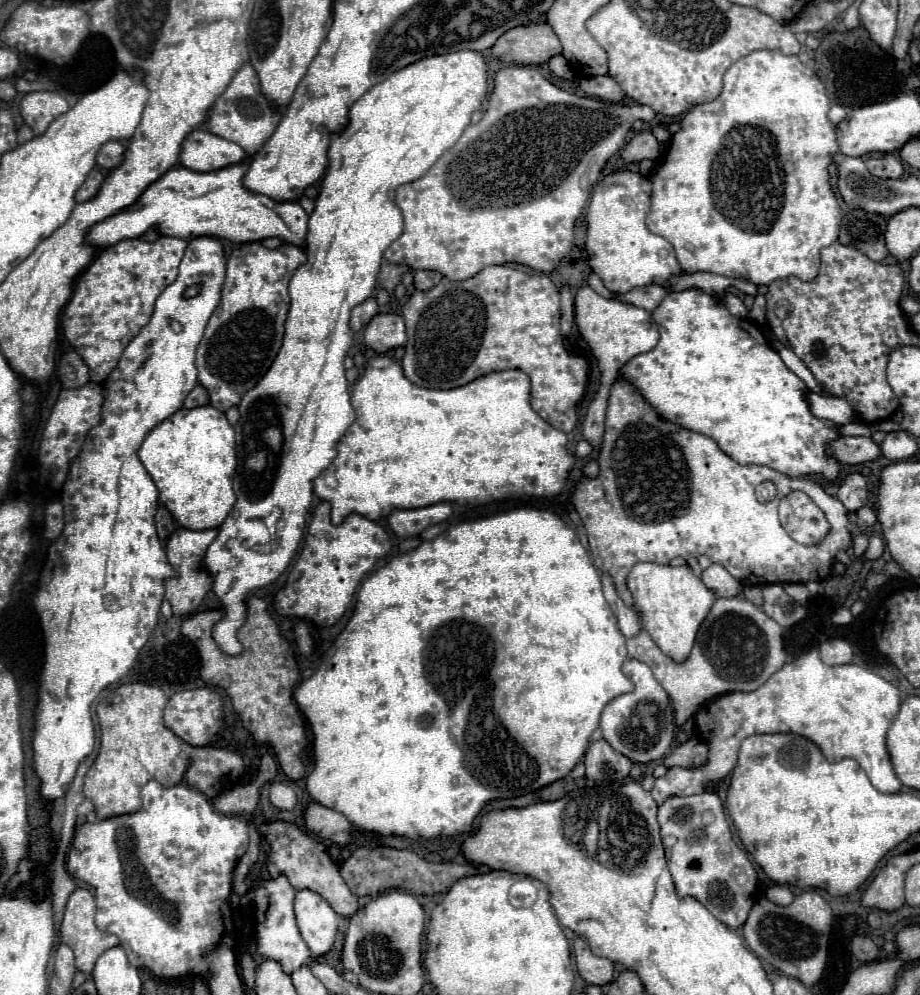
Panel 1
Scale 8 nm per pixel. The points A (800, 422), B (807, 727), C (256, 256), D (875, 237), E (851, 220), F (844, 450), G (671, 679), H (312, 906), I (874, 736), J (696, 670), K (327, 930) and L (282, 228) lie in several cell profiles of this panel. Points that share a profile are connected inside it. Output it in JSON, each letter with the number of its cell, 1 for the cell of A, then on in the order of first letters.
{"A":1,"B":2,"C":3,"D":4,"E":4,"F":5,"G":6,"H":7,"I":2,"J":6,"K":7,"L":8}

